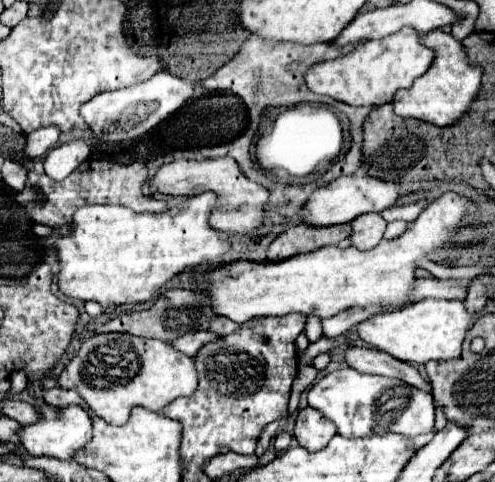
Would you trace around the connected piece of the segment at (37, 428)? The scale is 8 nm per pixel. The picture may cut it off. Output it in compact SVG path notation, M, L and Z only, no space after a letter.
M36 405L44 411L44 421L36 425L26 425L20 429L20 441L32 457L52 457L60 461L72 461L80 449L86 447L88 437L92 437L92 421L78 405L56 409L52 405Z

